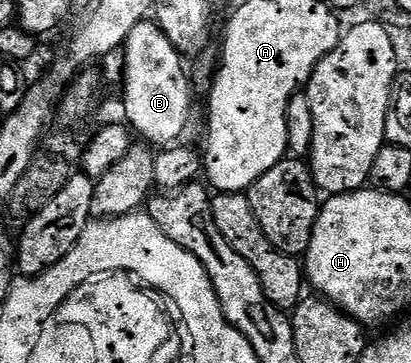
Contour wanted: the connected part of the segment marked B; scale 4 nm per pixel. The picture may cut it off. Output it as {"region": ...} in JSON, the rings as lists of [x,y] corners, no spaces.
{"region":[[[144,20],[129,32],[121,47],[122,54],[123,110],[130,129],[159,148],[178,143],[191,122],[191,82],[183,67],[184,55],[169,44],[169,36],[161,32],[154,20]]]}

